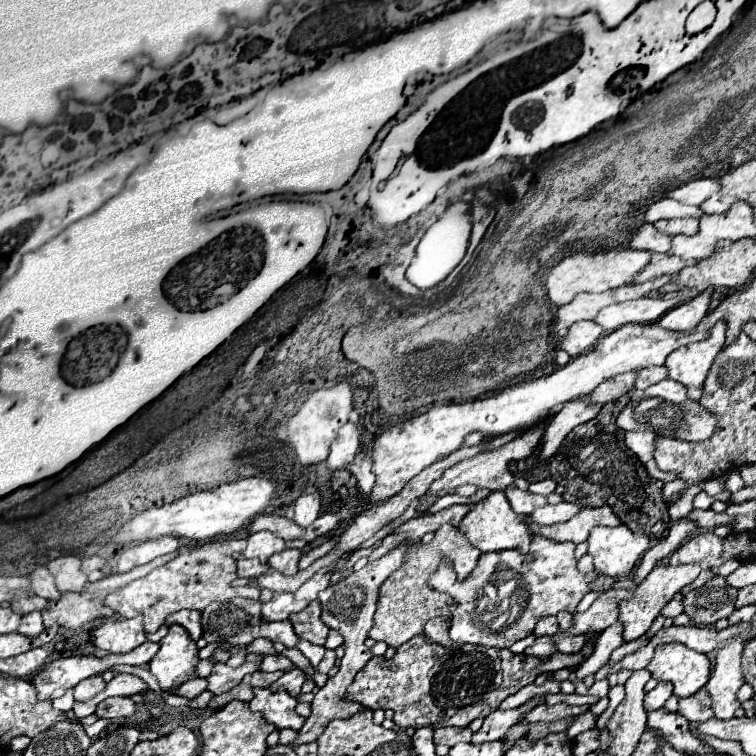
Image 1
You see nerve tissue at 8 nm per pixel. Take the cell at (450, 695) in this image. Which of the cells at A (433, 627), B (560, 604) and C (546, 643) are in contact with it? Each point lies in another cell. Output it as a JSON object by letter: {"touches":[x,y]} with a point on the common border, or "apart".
{"A":{"touches":[441,643]},"B":{"touches":[485,646]},"C":{"touches":[538,657]}}

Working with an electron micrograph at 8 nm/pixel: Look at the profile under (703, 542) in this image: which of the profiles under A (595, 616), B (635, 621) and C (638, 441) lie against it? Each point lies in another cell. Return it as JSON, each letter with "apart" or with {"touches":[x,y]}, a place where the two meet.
{"A":"apart","B":{"touches":[687,563]},"C":"apart"}

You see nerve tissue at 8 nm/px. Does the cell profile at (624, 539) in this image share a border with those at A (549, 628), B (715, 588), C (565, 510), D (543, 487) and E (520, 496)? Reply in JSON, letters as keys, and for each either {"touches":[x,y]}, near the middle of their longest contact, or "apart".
{"A":"apart","B":"apart","C":"apart","D":"apart","E":"apart"}

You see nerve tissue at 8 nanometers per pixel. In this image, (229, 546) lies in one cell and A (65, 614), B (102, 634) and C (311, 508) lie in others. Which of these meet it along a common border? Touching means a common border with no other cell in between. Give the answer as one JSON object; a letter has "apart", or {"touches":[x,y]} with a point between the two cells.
{"A":{"touches":[147,574]},"B":{"touches":[142,621]},"C":"apart"}

